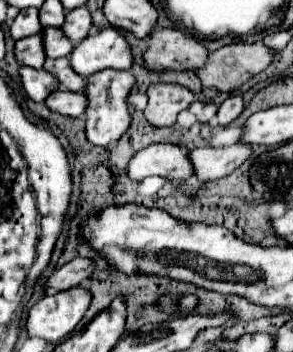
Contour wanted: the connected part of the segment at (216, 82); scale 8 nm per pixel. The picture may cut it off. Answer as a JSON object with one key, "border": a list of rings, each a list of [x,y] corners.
{"border":[[[233,43],[207,55],[203,67],[191,69],[205,89],[231,91],[273,61],[275,51],[263,43]]]}

